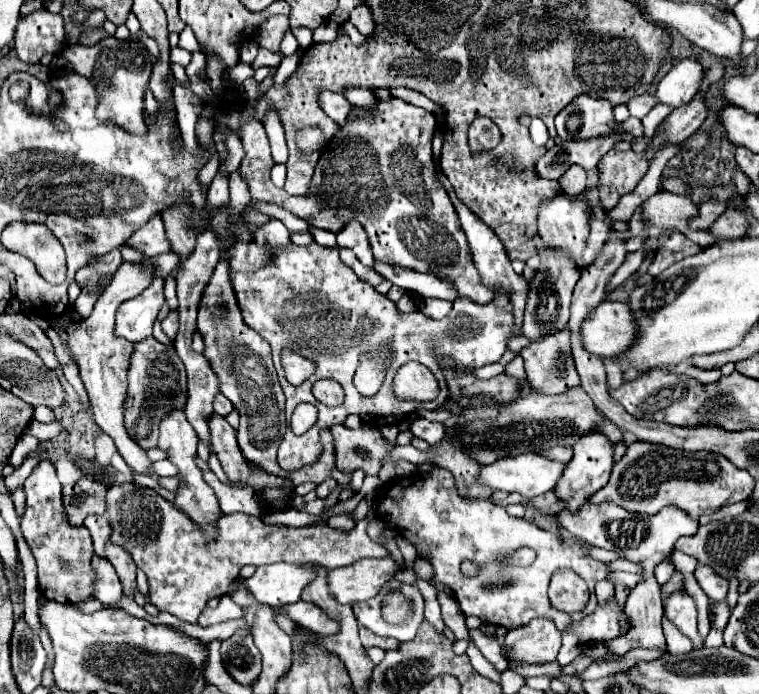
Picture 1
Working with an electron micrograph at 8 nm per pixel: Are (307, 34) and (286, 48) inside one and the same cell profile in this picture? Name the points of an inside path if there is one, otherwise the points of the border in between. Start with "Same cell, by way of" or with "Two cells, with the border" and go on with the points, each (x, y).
Two cells, with the border (291, 27), (291, 32), (292, 34), (294, 34), (296, 40), (298, 41), (300, 51)

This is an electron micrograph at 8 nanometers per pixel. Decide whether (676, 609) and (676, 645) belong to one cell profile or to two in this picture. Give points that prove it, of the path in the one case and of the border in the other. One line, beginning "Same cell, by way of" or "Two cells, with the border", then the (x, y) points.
Two cells, with the border (663, 617), (666, 617), (674, 624), (680, 632), (683, 632), (684, 636), (690, 638), (694, 648)

